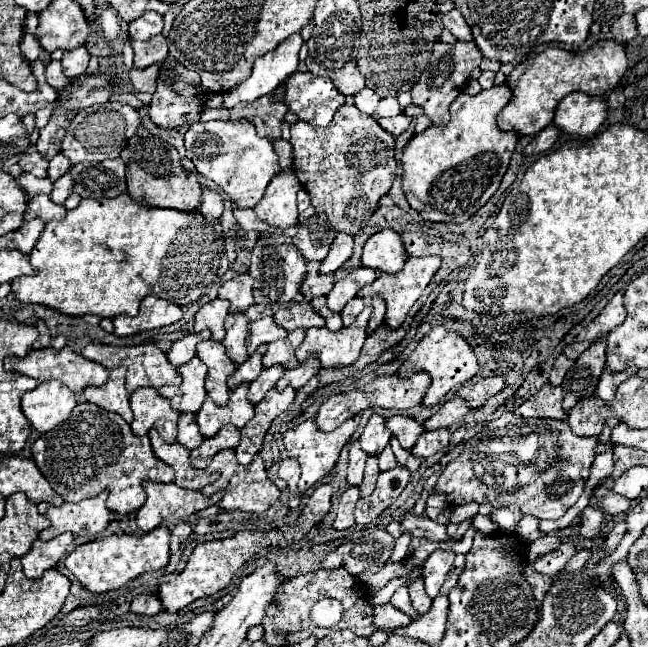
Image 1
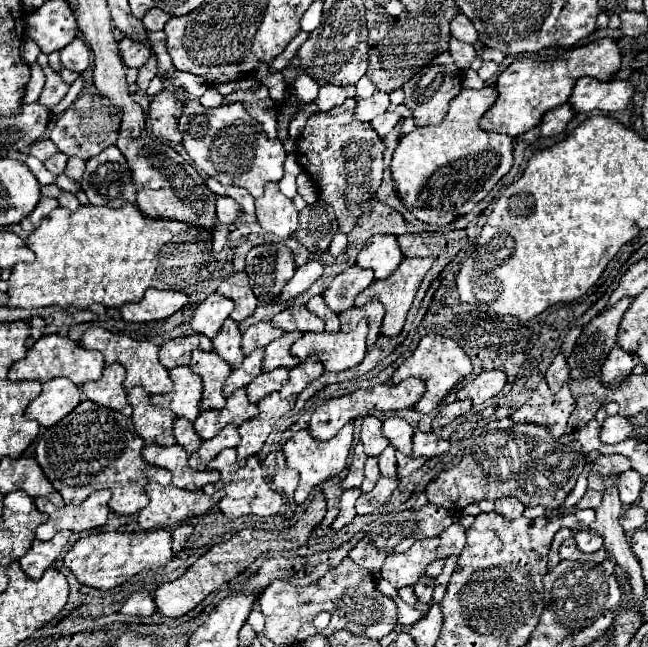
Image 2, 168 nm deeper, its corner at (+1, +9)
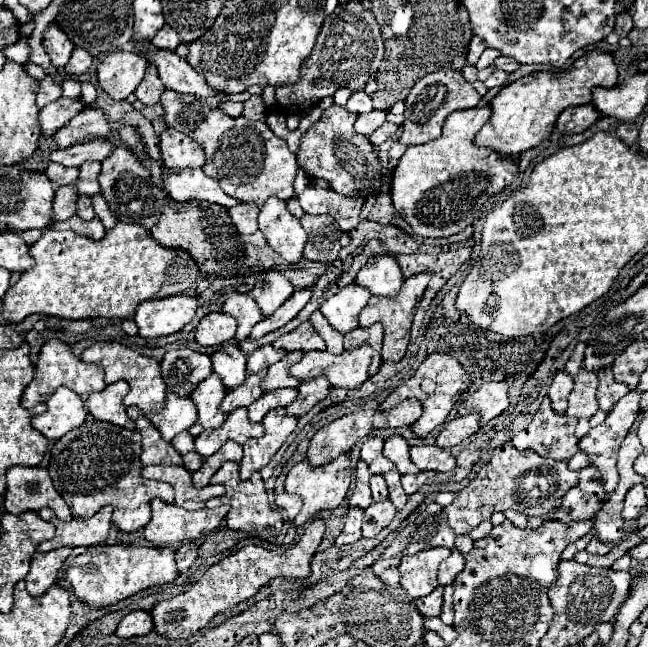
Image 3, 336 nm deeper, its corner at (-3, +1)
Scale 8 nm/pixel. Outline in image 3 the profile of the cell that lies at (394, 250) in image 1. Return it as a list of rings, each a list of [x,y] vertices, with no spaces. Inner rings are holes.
[[[378,256],[372,258],[356,276],[356,284],[368,288],[374,296],[394,298],[402,288],[404,276],[396,258],[392,256]]]

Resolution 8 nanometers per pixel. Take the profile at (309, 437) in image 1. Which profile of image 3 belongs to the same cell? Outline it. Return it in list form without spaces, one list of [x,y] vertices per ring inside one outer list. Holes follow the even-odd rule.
[[[342,454],[336,460],[332,460],[330,464],[322,466],[322,468],[312,468],[306,460],[298,462],[286,476],[284,482],[284,490],[288,494],[298,494],[304,502],[300,514],[296,516],[294,524],[296,526],[304,526],[308,520],[312,520],[320,510],[328,510],[328,508],[338,508],[342,504],[342,500],[346,498],[348,486],[352,480],[352,468],[350,468],[350,456]]]

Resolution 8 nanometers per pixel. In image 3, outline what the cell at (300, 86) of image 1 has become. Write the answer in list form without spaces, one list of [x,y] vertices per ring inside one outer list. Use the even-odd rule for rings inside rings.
[[[364,90],[354,92],[354,94],[350,96],[346,108],[348,108],[350,112],[358,112],[358,114],[362,114],[362,112],[372,112],[372,110],[374,110],[374,106],[372,106],[372,98],[370,98]]]

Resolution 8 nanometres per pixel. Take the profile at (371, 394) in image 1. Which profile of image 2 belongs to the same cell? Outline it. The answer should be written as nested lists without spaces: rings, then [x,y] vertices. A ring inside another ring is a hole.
[[[408,378],[408,380],[402,380],[400,384],[376,384],[372,388],[360,388],[352,394],[346,394],[346,396],[338,396],[338,398],[330,398],[326,400],[322,406],[318,406],[312,414],[312,420],[310,420],[310,432],[314,438],[318,440],[330,440],[332,436],[338,434],[338,430],[358,418],[358,416],[366,416],[368,410],[402,410],[402,408],[410,408],[414,406],[420,396],[424,396],[426,392],[426,384],[424,380],[418,380],[418,378]]]

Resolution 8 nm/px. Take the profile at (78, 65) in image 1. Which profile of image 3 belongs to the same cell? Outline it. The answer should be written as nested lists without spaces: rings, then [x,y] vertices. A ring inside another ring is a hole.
[[[74,48],[72,56],[70,56],[70,62],[66,64],[66,72],[70,76],[80,76],[84,74],[92,64],[92,56],[86,52],[86,50],[80,50],[80,48]]]

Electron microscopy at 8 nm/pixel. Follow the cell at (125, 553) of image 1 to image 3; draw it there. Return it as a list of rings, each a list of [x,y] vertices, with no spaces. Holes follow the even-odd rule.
[[[94,546],[84,554],[76,556],[66,570],[66,580],[70,582],[76,598],[90,608],[106,608],[114,606],[120,600],[126,600],[140,590],[174,582],[178,576],[178,568],[174,562],[172,548],[140,548],[140,546]]]

